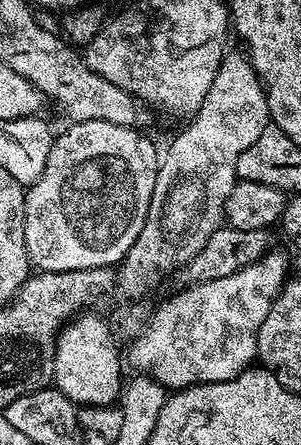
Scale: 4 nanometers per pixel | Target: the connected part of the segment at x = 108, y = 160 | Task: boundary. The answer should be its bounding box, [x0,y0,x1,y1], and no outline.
[25,120,160,274]

